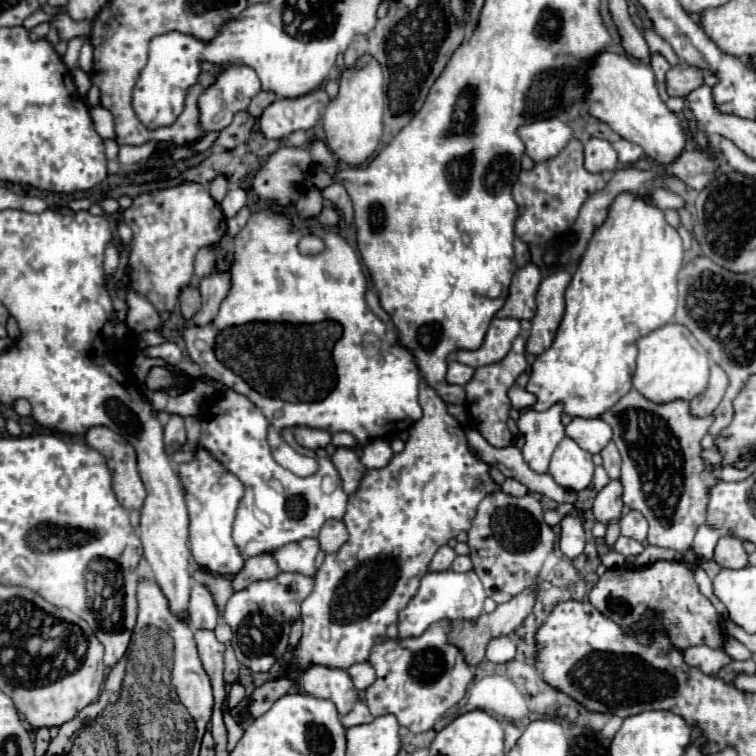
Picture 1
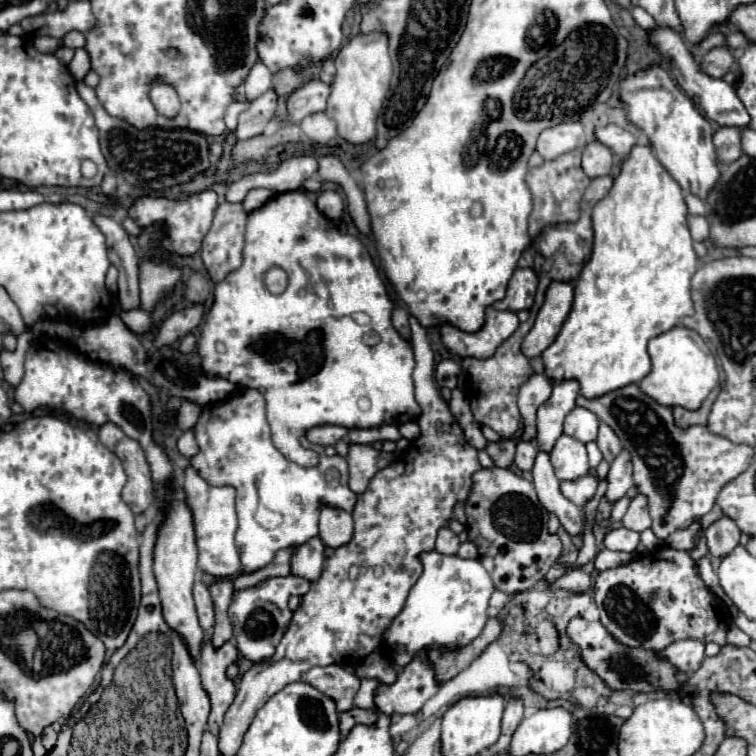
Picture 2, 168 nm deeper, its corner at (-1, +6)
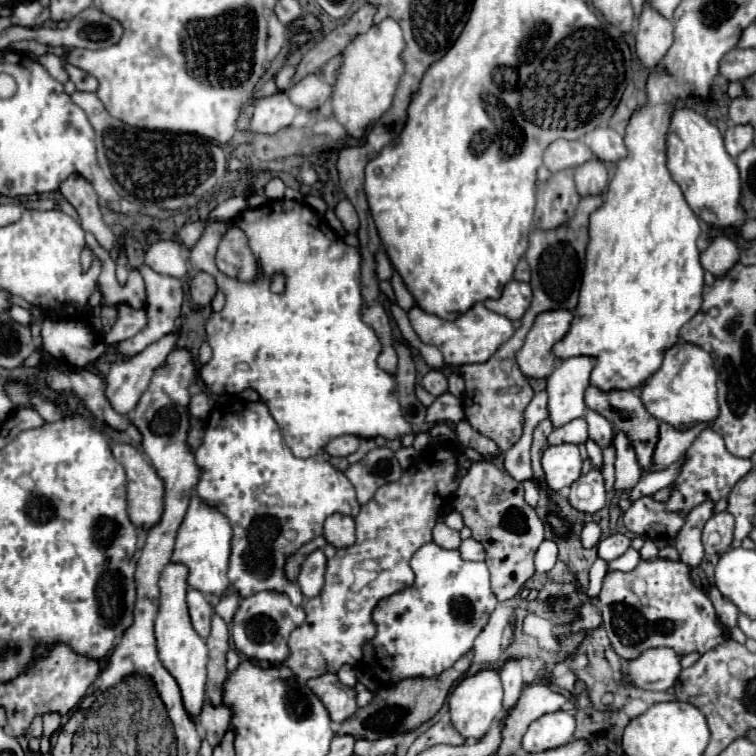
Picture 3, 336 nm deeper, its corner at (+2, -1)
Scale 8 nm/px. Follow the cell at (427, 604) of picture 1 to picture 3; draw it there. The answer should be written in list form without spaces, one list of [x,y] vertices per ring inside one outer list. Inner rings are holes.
[[[435,542],[423,544],[411,558],[411,570],[415,572],[415,582],[383,600],[373,610],[373,624],[377,628],[371,644],[367,642],[367,652],[363,648],[363,666],[367,666],[379,680],[387,678],[389,682],[399,682],[411,676],[435,678],[439,672],[451,668],[461,656],[471,648],[487,620],[495,610],[497,598],[489,586],[489,570],[485,562],[467,562],[461,558],[459,550],[439,548]]]

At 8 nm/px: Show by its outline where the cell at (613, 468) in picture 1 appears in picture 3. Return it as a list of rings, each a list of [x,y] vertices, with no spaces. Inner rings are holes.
[[[591,410],[585,412],[585,420],[589,424],[589,438],[595,440],[601,448],[607,448],[615,436],[611,424],[607,420],[603,420],[603,416],[599,416],[597,412],[591,412]]]

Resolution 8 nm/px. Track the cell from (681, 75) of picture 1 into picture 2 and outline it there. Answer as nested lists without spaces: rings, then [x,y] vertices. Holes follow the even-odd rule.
[[[714,47],[702,57],[700,65],[702,65],[702,73],[710,77],[722,77],[734,65],[734,57],[728,51],[728,47]]]

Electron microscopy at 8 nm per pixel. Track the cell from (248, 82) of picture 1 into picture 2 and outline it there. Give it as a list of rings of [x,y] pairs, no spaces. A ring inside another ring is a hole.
[[[256,61],[246,81],[238,85],[236,101],[254,101],[262,93],[266,93],[266,89],[270,89],[270,79],[272,79],[272,73],[268,71],[268,67],[262,61]]]

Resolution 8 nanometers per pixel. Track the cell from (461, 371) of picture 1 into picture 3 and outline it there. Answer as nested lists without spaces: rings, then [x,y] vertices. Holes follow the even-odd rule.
[[[429,370],[429,372],[423,376],[421,384],[423,384],[423,388],[425,388],[427,392],[431,392],[433,396],[439,396],[439,394],[447,392],[447,378],[445,378],[445,374],[443,374],[441,370]]]

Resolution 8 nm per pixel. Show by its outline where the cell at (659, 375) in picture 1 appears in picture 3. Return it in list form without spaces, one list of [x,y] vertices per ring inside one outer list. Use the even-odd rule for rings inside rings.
[[[677,344],[665,352],[661,368],[647,380],[641,390],[641,400],[659,422],[671,424],[675,430],[691,428],[699,422],[713,422],[719,416],[717,406],[717,372],[709,352],[695,344]]]

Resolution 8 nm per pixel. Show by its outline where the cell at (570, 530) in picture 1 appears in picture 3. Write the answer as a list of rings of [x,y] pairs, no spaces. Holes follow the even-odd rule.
[[[545,418],[533,432],[533,446],[531,446],[531,460],[533,460],[533,470],[535,470],[535,478],[537,478],[537,486],[547,490],[545,484],[545,476],[543,476],[543,468],[541,468],[541,456],[545,452],[547,444],[547,436],[553,432],[553,424],[549,418]]]

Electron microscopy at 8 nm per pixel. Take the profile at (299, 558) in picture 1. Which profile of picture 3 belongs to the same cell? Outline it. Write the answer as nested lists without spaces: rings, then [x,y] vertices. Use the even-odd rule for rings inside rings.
[[[315,550],[311,556],[307,556],[307,560],[301,566],[301,574],[297,578],[297,584],[305,598],[313,598],[321,592],[325,584],[325,568],[327,568],[327,558],[323,550]]]

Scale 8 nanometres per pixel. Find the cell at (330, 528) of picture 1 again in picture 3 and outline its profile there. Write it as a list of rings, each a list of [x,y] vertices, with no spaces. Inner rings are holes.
[[[331,514],[325,520],[323,536],[335,548],[347,548],[355,542],[355,520],[345,514]]]

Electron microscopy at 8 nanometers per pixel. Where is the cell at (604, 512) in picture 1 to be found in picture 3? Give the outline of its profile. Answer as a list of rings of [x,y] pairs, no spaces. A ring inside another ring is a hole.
[[[623,432],[615,434],[615,450],[617,450],[617,460],[615,460],[615,490],[623,492],[623,490],[631,490],[639,478],[641,478],[641,468],[639,462],[635,460],[635,450],[631,448],[627,436],[623,436]]]

